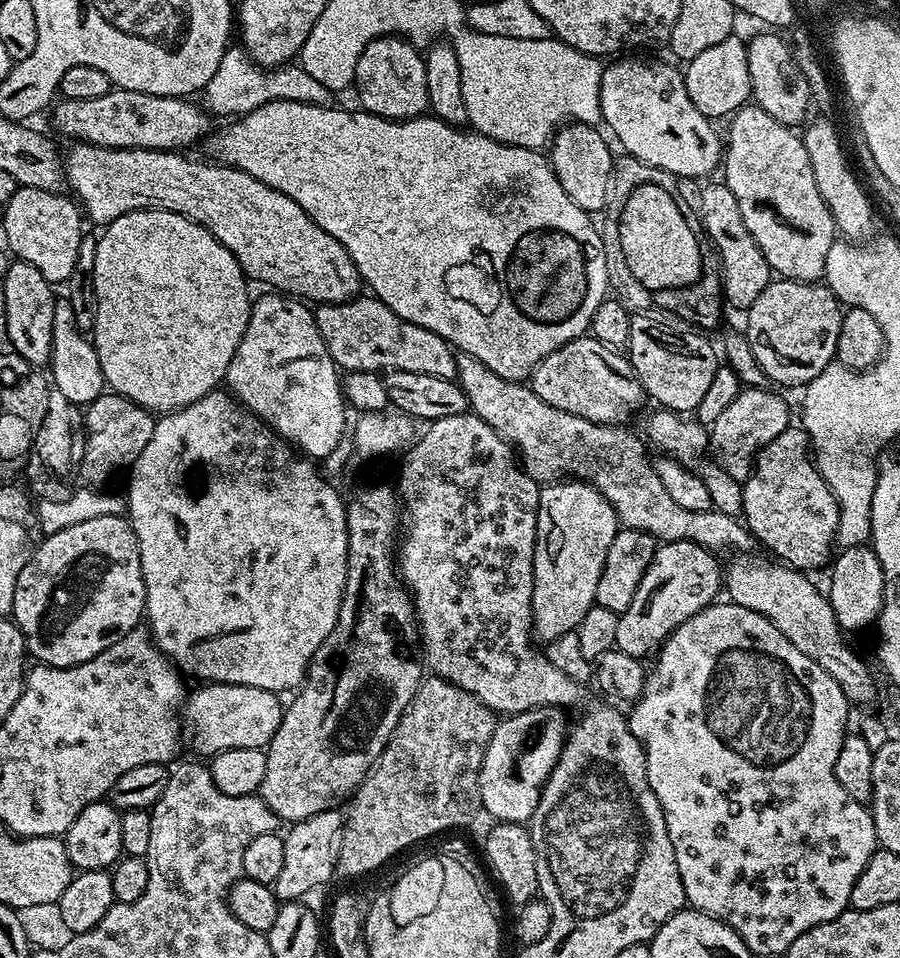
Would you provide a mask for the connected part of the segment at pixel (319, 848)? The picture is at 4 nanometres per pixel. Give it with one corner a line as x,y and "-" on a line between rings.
336,810
319,812
302,822
291,825
287,829
288,832
283,833
286,858
282,866
282,874
278,874
274,885
277,900
299,901
307,892
312,892
315,888
322,887
328,879
333,879
344,837
345,817
341,813
339,816
338,813
339,811

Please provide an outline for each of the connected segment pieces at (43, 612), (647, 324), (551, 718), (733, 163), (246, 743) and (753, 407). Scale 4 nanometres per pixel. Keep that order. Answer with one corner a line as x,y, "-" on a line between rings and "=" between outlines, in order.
124,516
90,518
90,522
66,526
66,530
44,536
41,541
37,548
35,545
26,566
22,566
22,574
18,574
10,613
24,636
25,649
33,661
55,668
78,666
114,646
114,642
130,634
130,630
141,627
146,616
146,586
142,578
138,538
=
633,315
626,357
640,380
643,395
649,401
657,400
660,403
657,405
669,412
692,414
698,402
702,402
714,378
718,367
718,352
712,349
703,331
693,330
672,318
664,319
668,320
659,320
656,316
=
559,705
532,708
503,717
484,751
477,792
482,808
499,823
531,821
541,790
560,757
568,721
=
745,106
731,117
732,125
728,128
728,140
726,136
726,151
722,156
722,176
723,183
727,184
728,189
734,194
734,198
738,198
738,210
742,214
742,222
746,222
746,230
750,230
750,234
754,238
754,242
758,242
758,246
762,250
762,254
766,258
768,265
772,267
773,273
777,277
785,280
807,280
816,282
823,277
824,267
826,266
826,256
830,251
831,244
838,239
836,231
836,223
830,214
830,210
826,206
826,202
822,198
822,194
818,190
818,182
814,182
814,170
810,166
810,154
806,154
806,146
803,139
799,135
796,136
791,127
782,122
778,122
774,118
770,118
770,114
766,114
766,110
755,106
=
211,682
200,686
196,693
187,697
182,709
183,719
186,721
186,732
192,735
192,744
205,758
217,756
222,750
235,748
267,749
268,743
280,725
284,716
281,697
270,690
262,690
254,686
238,686
237,684
213,684
=
741,387
738,398
734,398
734,402
730,402
730,406
726,406
721,416
710,425
710,448
718,457
719,463
733,466
732,464
740,464
743,460
751,461
756,453
774,442
774,438
778,438
778,434
782,434
782,430
790,426
787,402
772,391
776,390
771,387

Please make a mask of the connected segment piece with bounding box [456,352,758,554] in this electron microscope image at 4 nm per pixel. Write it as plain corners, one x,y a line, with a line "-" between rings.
460,352
456,358
456,380
460,385
460,389
466,394
468,399
468,407
478,418
482,418
482,422
486,422
486,426
490,426
493,430
501,436
506,443
512,445
513,449
518,453
518,459
526,474
530,474
530,478
536,481
537,484
543,486
549,482
555,481
557,478
575,478
582,480
584,483
594,486
598,490
598,494
602,494
602,498
606,498
606,502
610,502
610,506
616,511
616,519
623,527
633,528
634,530
642,530
646,534
656,537
657,541
667,542
670,540
685,540
686,542
694,542
701,544
703,548
709,550
717,550
716,548
736,548
737,553
748,554
753,551
752,547
757,547
758,541
747,527
737,517
730,514
722,514
715,510
707,512
706,510
686,510
683,506
678,506
678,502
674,502
674,498
670,498
669,492
662,487
662,482
658,479
656,473
656,466
653,457
648,457
650,448
647,443
639,435
635,436
632,432
627,432
627,427
617,426
615,424
599,424
598,422
587,421
586,418
580,418
575,414
566,413
564,410
558,410
555,406
550,406
549,403
538,398
538,394
534,392
532,387
527,383
517,382
514,380
507,380
498,374
494,374
494,370
490,370
490,366
486,366
486,362
478,362
478,358
474,358
470,354

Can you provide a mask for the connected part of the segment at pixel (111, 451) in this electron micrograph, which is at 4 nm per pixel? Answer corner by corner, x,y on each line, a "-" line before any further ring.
105,391
93,404
87,405
83,413
86,433
83,467
88,467
96,476
112,476
115,472
123,473
131,469
138,454
142,454
146,442
150,442
150,434
154,434
156,421
157,417
142,406
130,402
125,396
119,396
117,392

